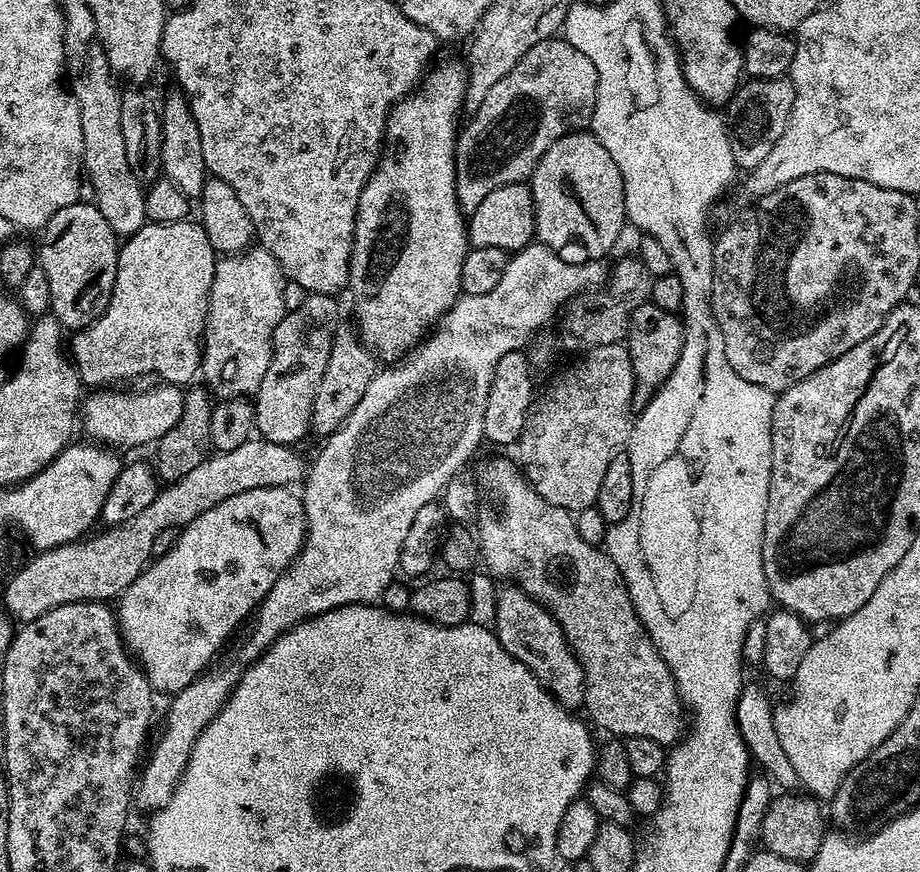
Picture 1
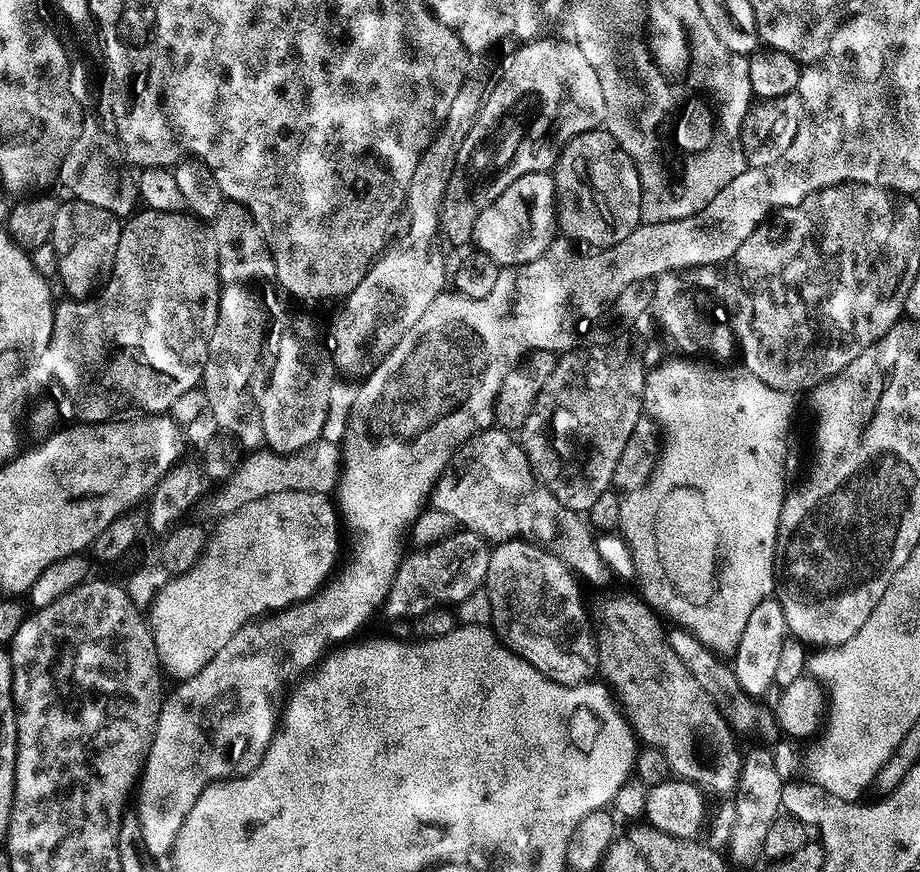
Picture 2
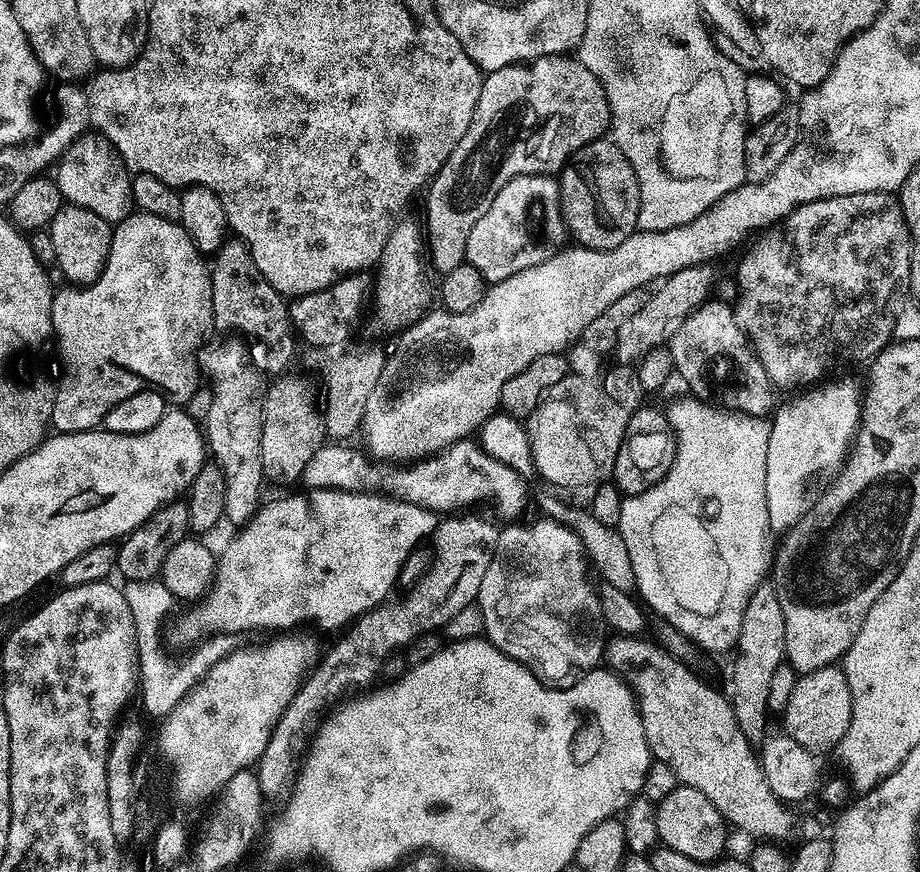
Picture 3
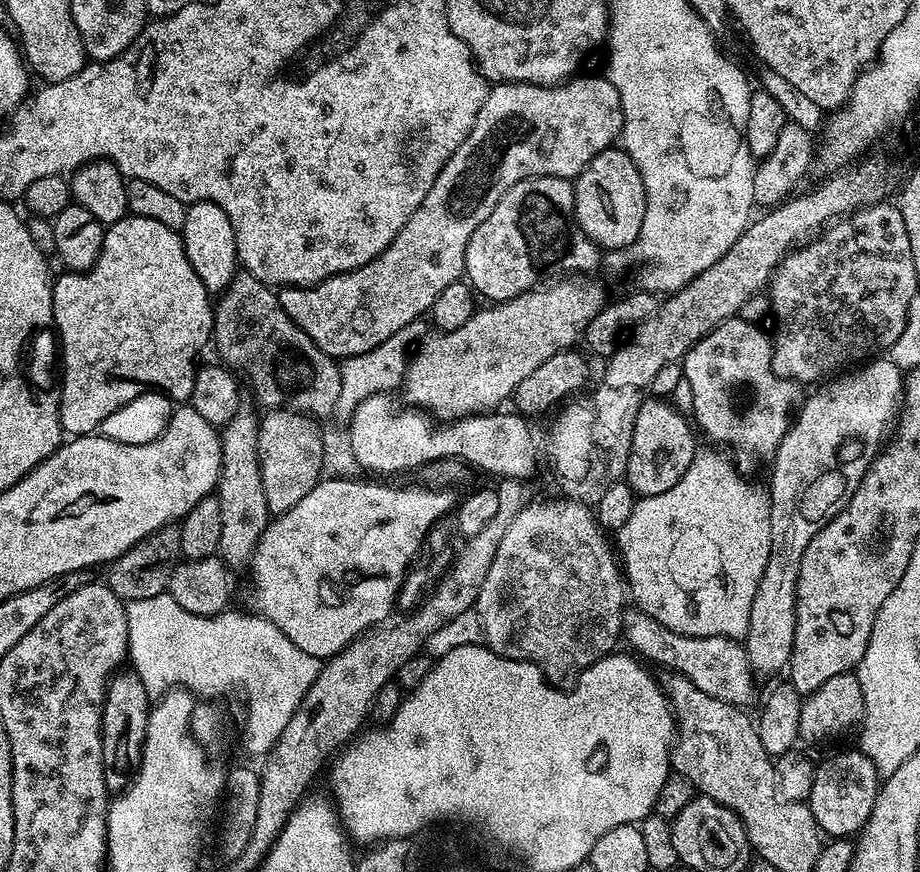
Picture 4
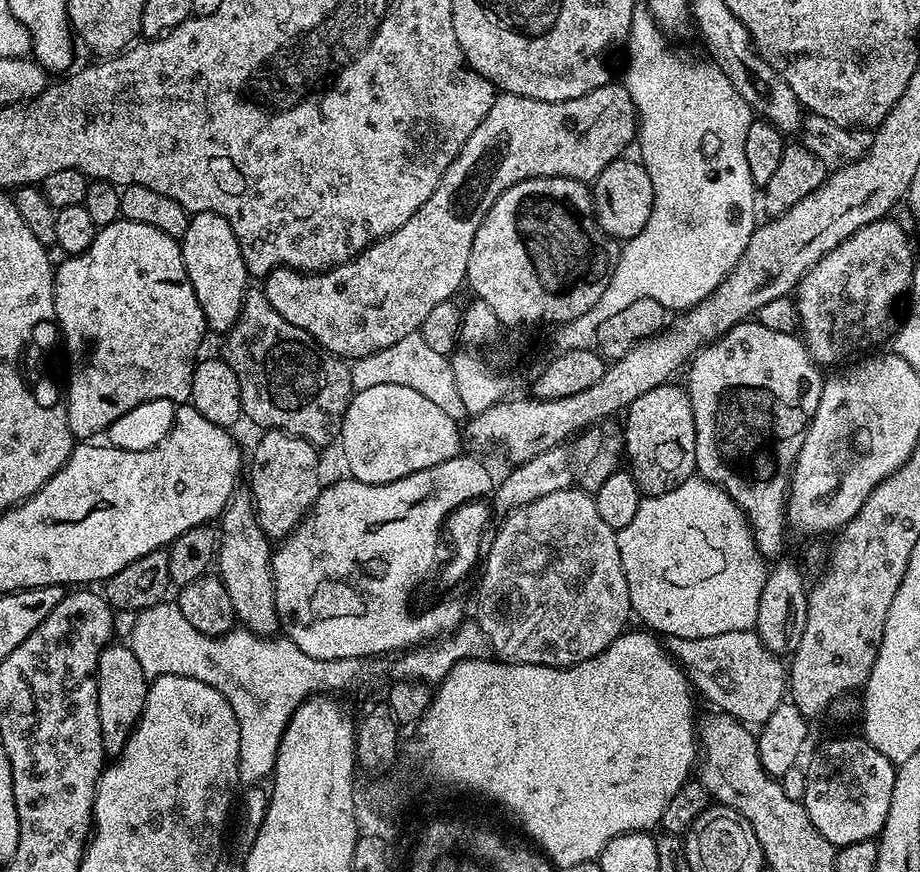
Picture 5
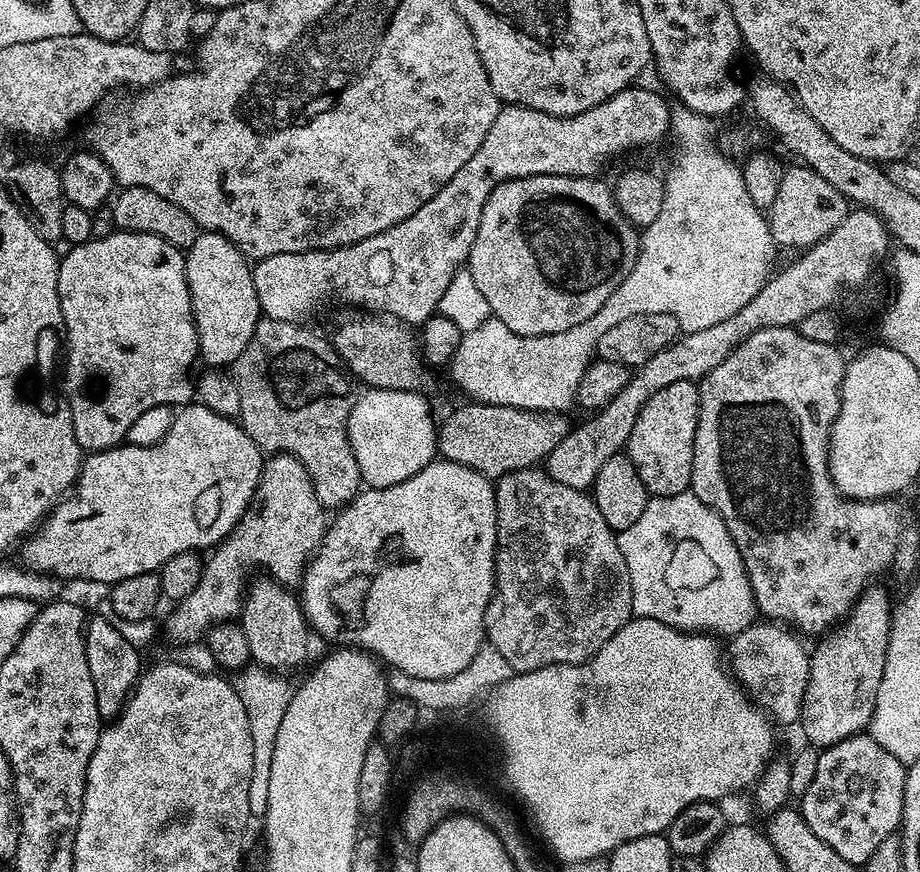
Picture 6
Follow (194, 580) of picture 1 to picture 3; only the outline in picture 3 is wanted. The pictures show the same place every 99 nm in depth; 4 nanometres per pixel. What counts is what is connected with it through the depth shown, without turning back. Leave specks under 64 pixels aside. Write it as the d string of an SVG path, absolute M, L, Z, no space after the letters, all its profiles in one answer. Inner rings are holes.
M314 488L311 490L300 490L300 493L297 496L284 496L281 500L272 500L269 502L261 503L260 507L256 509L256 513L247 520L247 522L239 529L240 532L236 537L233 538L232 541L229 542L228 545L224 548L224 553L219 553L218 559L215 561L215 576L212 577L211 587L207 592L204 593L202 599L199 602L193 603L191 605L192 608L189 612L184 612L180 617L177 618L176 621L172 624L172 629L170 627L166 632L166 640L168 640L172 644L192 644L195 640L197 642L203 641L205 638L211 638L217 634L233 634L232 632L252 632L255 628L276 628L272 630L290 630L294 624L304 624L307 620L318 620L324 627L326 628L340 628L343 629L345 626L351 625L355 620L359 618L359 616L365 616L367 612L371 608L379 608L381 604L385 603L389 599L388 595L392 592L392 587L396 584L396 579L400 576L400 567L404 564L404 559L407 558L408 555L411 554L412 551L416 548L416 543L419 540L427 541L429 537L432 535L432 531L436 529L436 525L438 523L437 513L431 512L428 508L423 508L422 506L418 506L417 504L411 504L410 502L406 502L405 500L398 500L395 498L389 498L383 494L369 494L367 492L340 492L336 488Z

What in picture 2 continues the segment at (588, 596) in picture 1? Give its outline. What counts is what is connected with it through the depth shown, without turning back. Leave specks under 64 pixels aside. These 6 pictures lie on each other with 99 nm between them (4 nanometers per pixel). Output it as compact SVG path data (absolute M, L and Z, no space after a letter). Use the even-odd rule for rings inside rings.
M636 594L608 596L600 604L600 621L594 624L599 679L610 689L629 728L647 747L657 748L666 754L669 769L679 779L688 780L701 790L732 794L736 791L742 759L741 750L736 749L734 729L721 712L719 703L695 681L694 674L688 671L682 659L671 649L661 619L652 620L655 612L648 616L651 608L644 612L647 604L640 608L643 599L636 604L639 598Z

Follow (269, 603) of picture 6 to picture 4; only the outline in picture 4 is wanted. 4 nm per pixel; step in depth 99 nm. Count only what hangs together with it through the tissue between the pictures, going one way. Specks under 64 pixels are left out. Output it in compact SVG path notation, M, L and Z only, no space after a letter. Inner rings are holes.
M247 406L241 407L232 418L219 429L220 449L222 450L222 466L220 467L220 482L218 495L222 510L222 538L218 549L218 556L229 569L240 568L249 563L256 543L260 541L261 534L268 529L270 513L266 506L266 494L262 490L262 474L258 462L258 430L260 421L257 413L252 413Z

